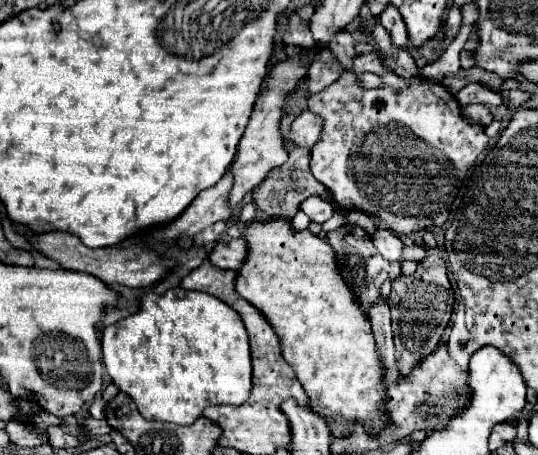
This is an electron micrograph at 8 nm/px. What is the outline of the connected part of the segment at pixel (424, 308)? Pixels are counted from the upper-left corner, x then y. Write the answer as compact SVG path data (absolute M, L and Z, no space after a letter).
M437 255L425 257L413 275L401 275L399 281L395 281L389 295L389 307L397 349L395 357L401 375L407 377L425 357L435 353L435 349L441 343L443 331L449 323L449 317L453 313L453 303L455 293L447 275L447 265Z

